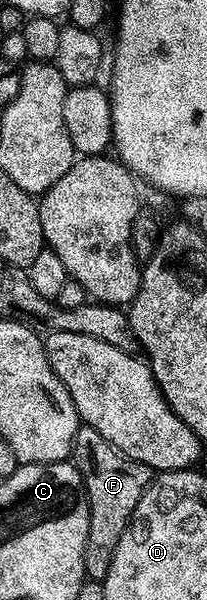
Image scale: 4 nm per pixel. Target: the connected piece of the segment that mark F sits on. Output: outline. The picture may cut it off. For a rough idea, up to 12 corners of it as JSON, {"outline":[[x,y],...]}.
{"outline":[[78,426],[85,574],[104,581],[155,472]]}

